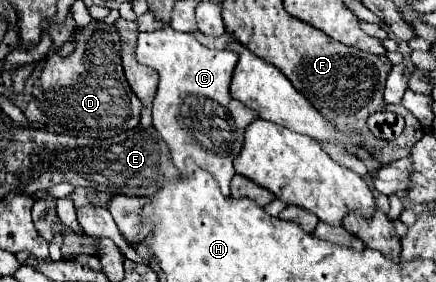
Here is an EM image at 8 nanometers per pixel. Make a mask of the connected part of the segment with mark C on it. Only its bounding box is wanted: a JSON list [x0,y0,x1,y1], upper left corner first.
[137,25,257,197]

